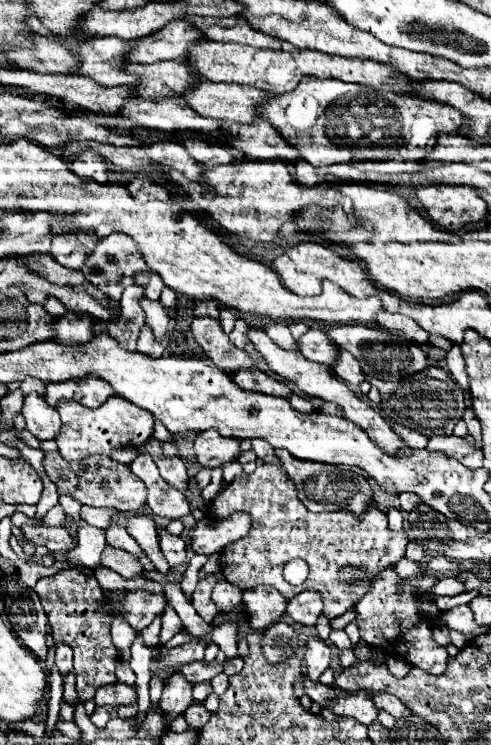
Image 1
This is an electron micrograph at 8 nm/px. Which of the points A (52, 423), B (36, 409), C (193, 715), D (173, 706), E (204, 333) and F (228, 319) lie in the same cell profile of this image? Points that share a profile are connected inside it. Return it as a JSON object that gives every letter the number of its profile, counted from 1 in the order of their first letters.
{"A":1,"B":1,"C":2,"D":3,"E":4,"F":5}

